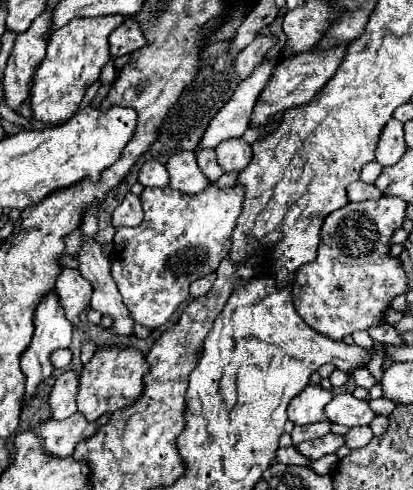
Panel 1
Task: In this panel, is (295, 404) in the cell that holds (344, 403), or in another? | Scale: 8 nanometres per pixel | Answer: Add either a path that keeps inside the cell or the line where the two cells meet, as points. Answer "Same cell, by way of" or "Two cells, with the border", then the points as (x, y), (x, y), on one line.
Two cells, with the border (334, 396), (333, 400), (325, 406), (325, 414), (331, 422), (347, 426), (350, 429)

